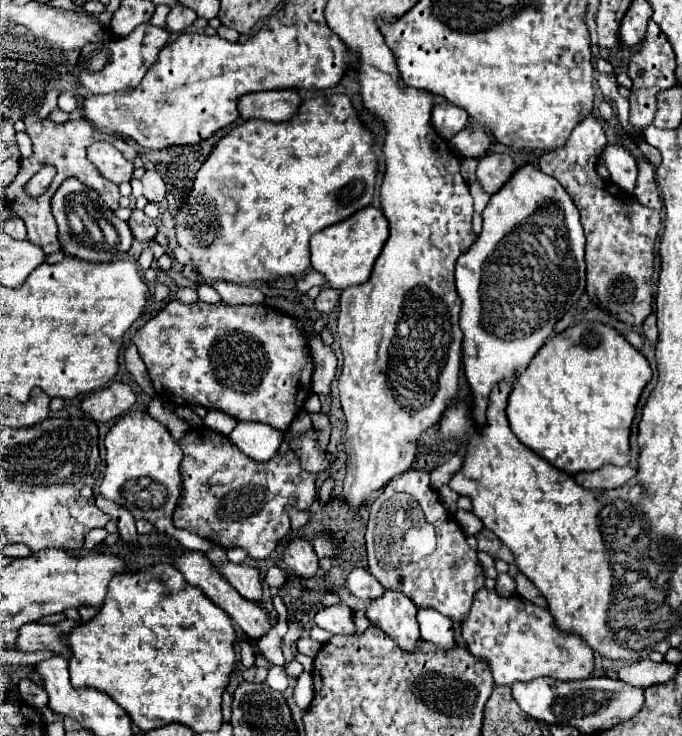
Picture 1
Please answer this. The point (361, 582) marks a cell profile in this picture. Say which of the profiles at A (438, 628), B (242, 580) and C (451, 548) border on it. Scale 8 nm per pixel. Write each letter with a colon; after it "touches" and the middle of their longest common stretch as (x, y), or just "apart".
A: apart
B: apart
C: touches (376, 578)

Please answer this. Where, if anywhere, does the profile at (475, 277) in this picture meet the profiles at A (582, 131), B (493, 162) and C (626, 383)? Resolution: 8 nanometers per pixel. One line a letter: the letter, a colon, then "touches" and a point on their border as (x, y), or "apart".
A: touches (579, 218)
B: touches (504, 182)
C: touches (532, 358)

